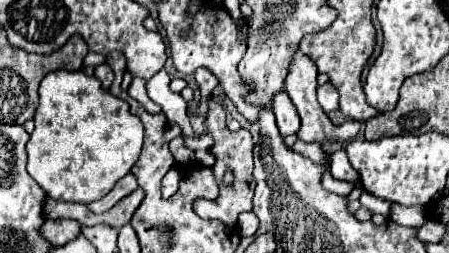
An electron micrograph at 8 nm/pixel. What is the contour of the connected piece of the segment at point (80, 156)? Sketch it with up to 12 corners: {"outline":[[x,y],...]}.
{"outline":[[81,70],[39,86],[27,170],[89,204],[141,154],[129,104]]}

